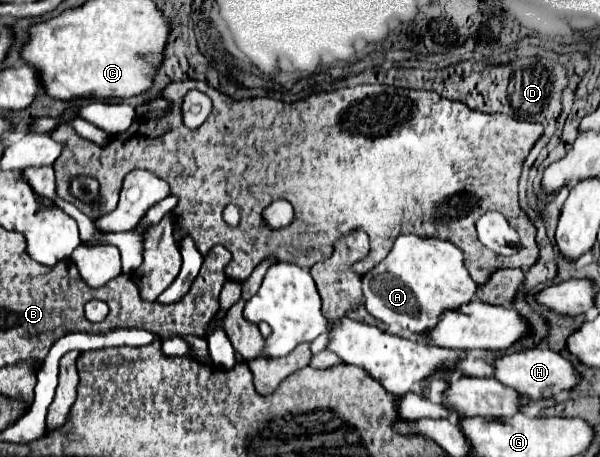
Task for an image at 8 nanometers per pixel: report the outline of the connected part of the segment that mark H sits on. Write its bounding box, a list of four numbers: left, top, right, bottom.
[493,347,579,399]

